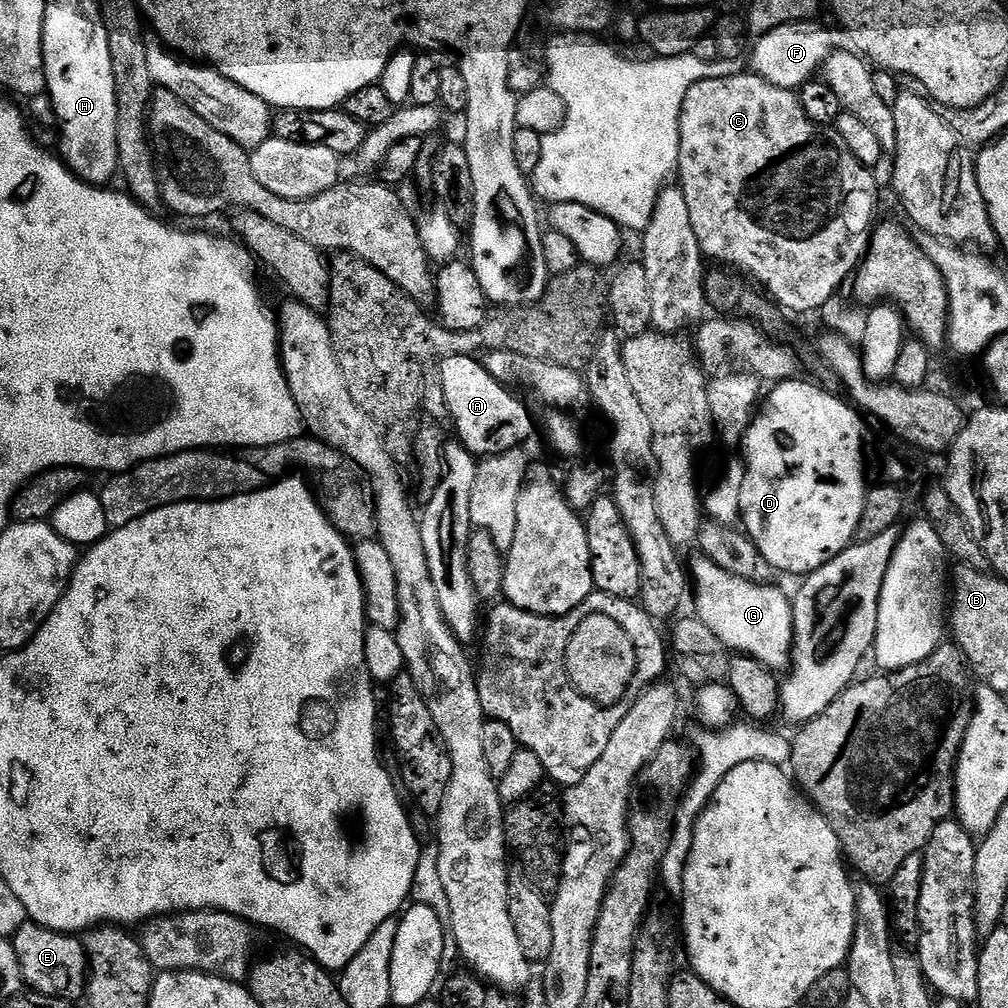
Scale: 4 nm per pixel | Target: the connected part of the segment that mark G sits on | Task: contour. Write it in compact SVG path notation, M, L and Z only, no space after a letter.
M702 554L697 555L692 568L690 564L690 584L693 589L696 587L695 615L718 634L729 653L749 656L776 674L789 667L792 650L792 600L789 593L787 596L772 582L755 584L746 578L738 578Z

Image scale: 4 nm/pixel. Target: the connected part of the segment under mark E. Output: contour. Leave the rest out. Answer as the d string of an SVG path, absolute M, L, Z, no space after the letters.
M26 923L11 936L22 978L31 991L51 996L64 996L68 992L85 991L88 983L88 952L79 935L55 932L41 924Z

